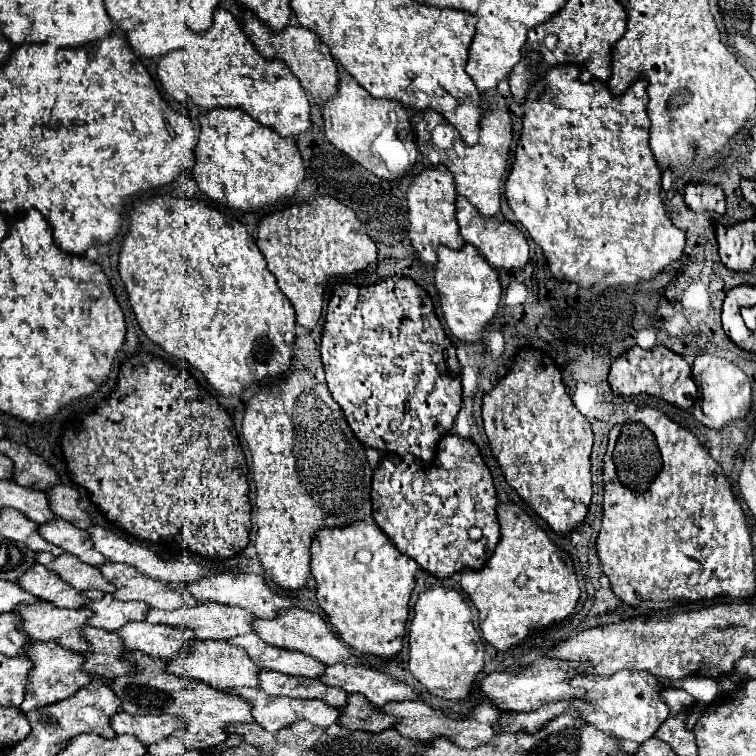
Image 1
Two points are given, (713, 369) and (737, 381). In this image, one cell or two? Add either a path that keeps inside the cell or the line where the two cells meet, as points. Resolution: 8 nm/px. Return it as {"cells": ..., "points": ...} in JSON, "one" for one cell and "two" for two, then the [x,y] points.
{"cells":"one","points":[[724,376]]}

